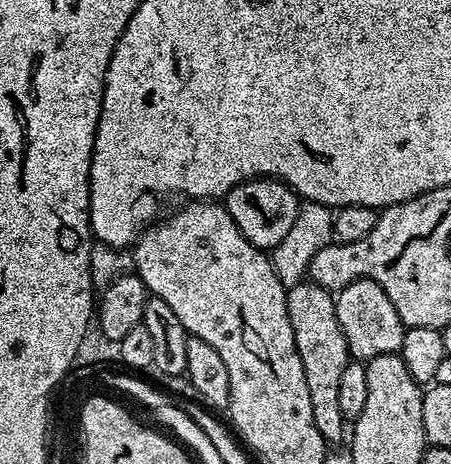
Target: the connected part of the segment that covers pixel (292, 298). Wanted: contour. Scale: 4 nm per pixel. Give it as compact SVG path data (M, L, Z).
M300 282L287 289L287 313L293 326L293 338L297 354L301 354L301 366L305 370L305 386L309 386L309 402L313 405L313 422L328 442L344 439L345 421L338 400L341 373L349 362L345 334L341 334L341 322L337 322L335 296L320 284Z

